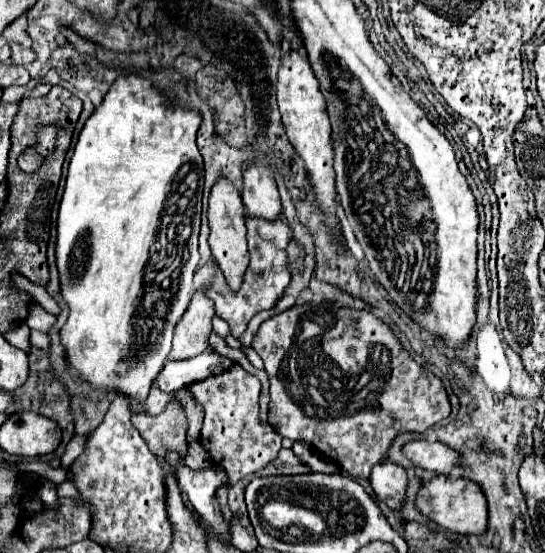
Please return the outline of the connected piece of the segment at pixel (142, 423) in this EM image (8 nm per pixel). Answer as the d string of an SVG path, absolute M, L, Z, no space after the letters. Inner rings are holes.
M176 398L158 416L134 416L134 426L146 440L150 452L156 454L160 462L164 462L166 452L176 452L178 456L188 454L188 420L186 412L182 410L182 404Z

